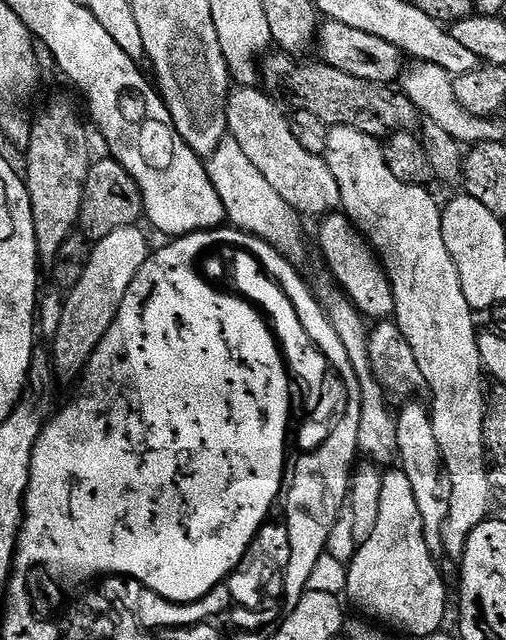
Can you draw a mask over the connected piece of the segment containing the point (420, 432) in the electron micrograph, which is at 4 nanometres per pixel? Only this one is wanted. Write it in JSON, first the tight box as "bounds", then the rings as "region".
{"bounds":[397,401,453,555],"region":[[[407,401],[397,411],[397,449],[398,466],[409,477],[413,485],[413,493],[417,496],[417,509],[421,509],[421,525],[425,529],[425,541],[432,555],[443,555],[441,533],[445,527],[445,517],[449,517],[449,501],[453,497],[453,485],[447,476],[447,468],[443,466],[441,445],[437,445],[437,433],[433,431],[433,421],[428,404]]]}

